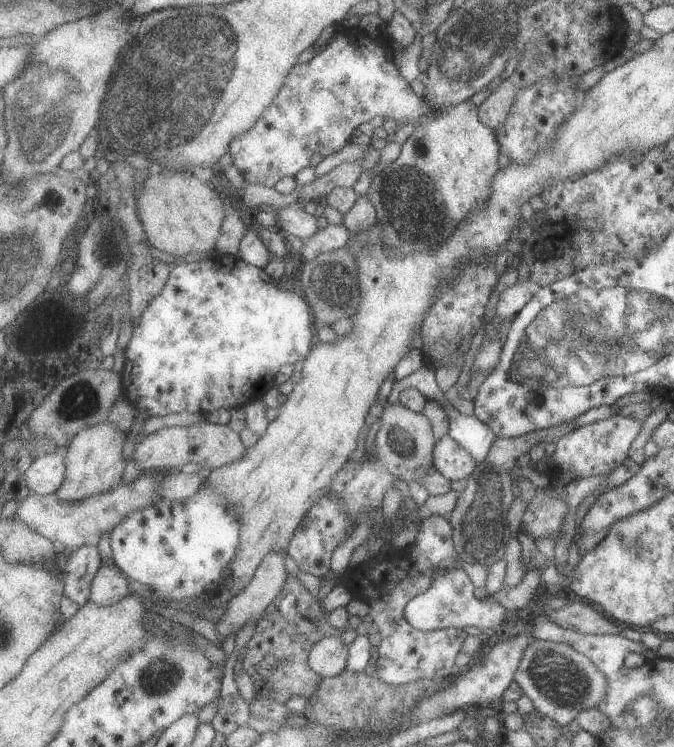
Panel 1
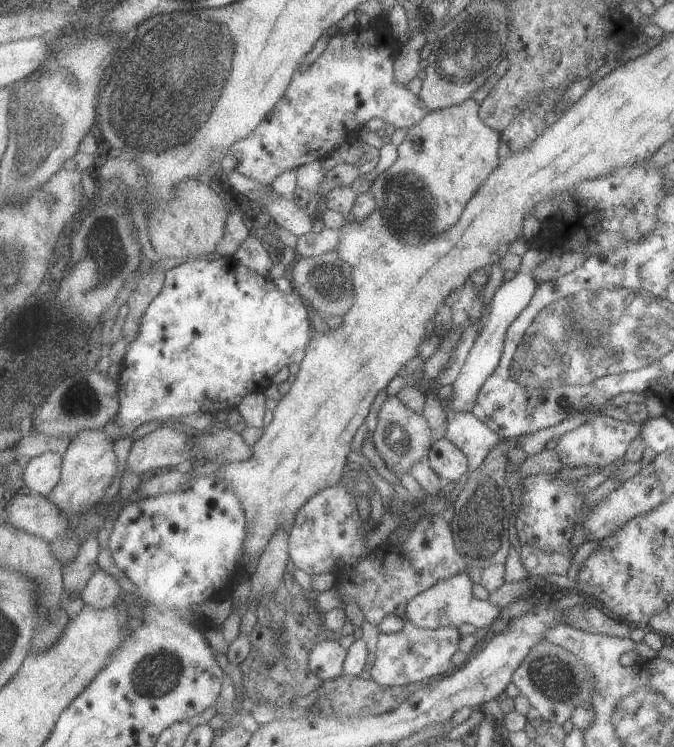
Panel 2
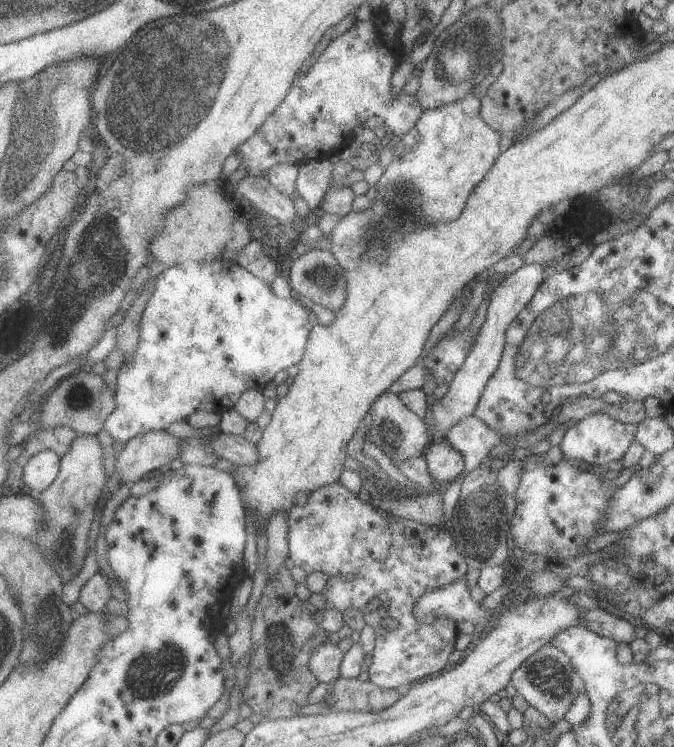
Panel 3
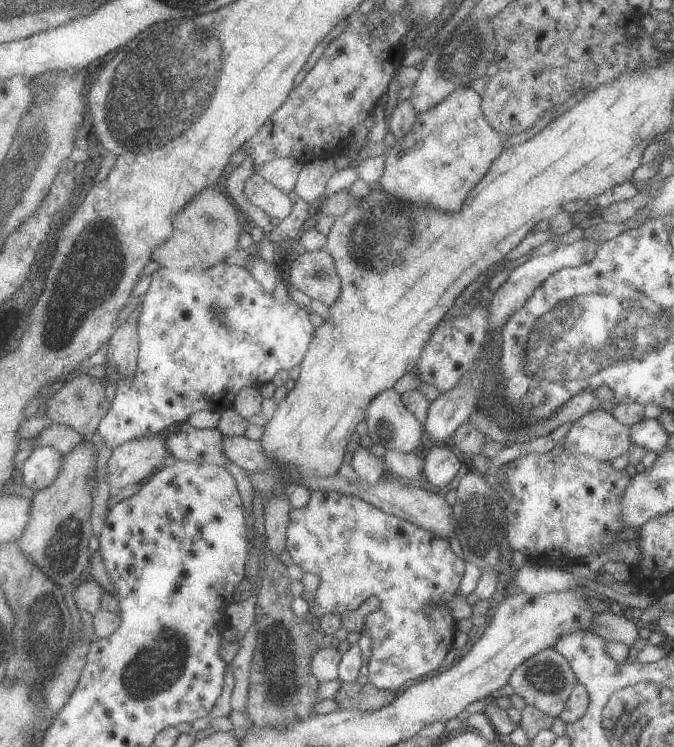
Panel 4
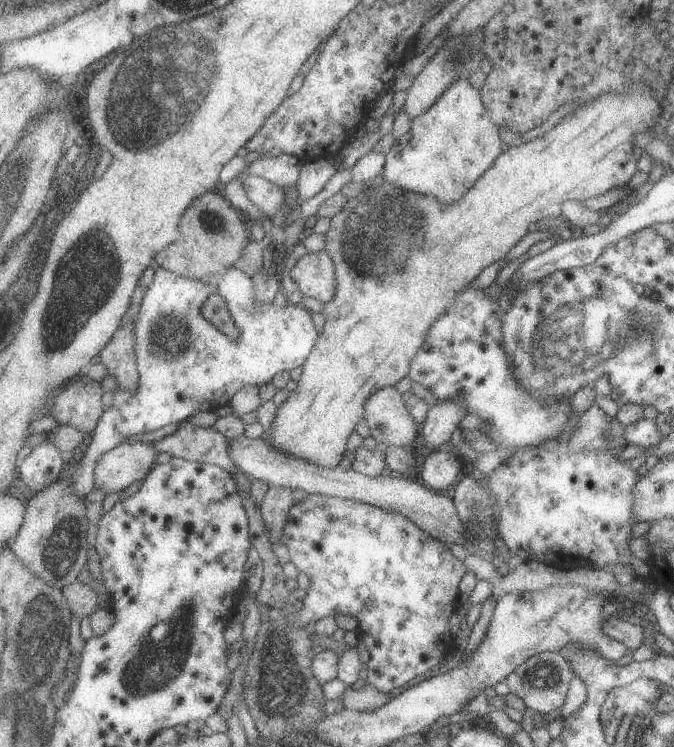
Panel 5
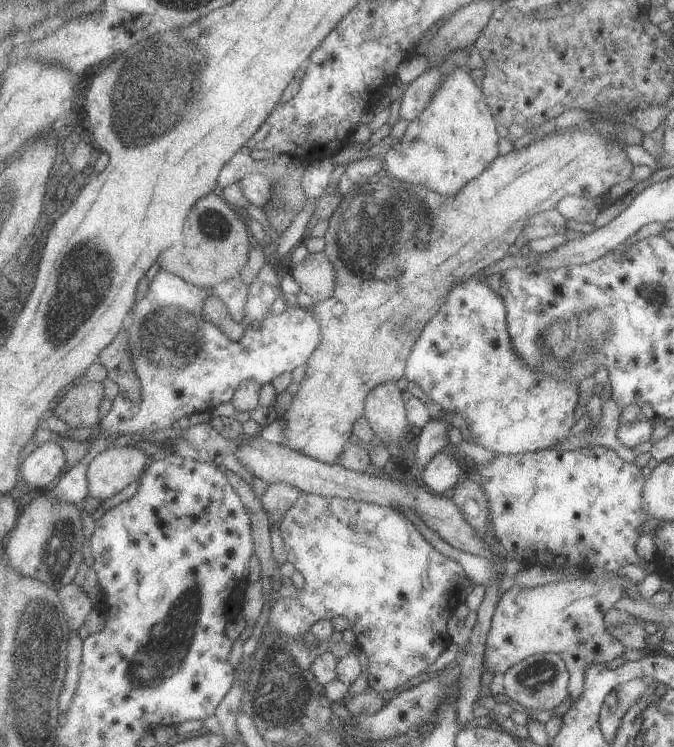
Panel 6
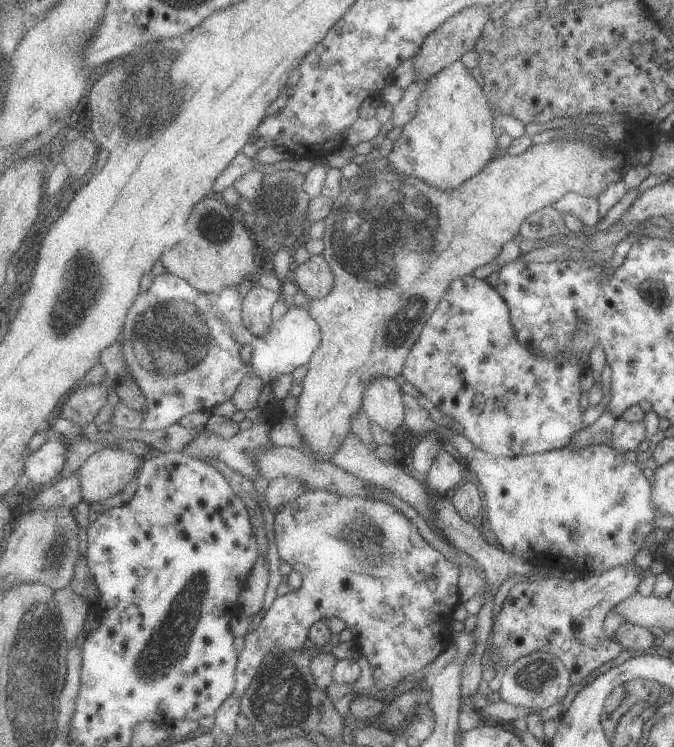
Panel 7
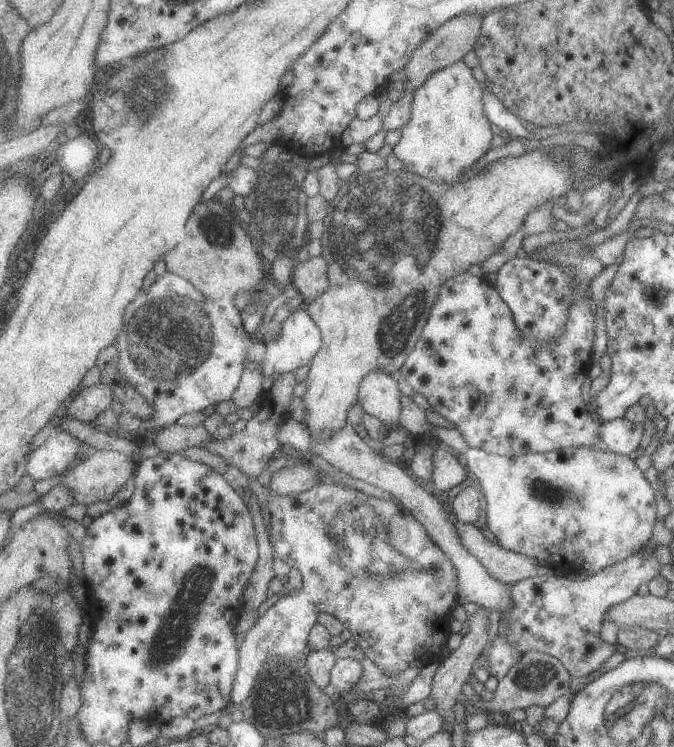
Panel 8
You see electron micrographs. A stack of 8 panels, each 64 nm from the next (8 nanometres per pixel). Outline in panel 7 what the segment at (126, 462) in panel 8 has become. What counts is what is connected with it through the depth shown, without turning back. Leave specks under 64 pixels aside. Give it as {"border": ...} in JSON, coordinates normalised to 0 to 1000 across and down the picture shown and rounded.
{"border":[[[163,594],[138,606],[116,627],[123,671],[134,676],[177,661],[194,643],[205,640],[214,614]]]}

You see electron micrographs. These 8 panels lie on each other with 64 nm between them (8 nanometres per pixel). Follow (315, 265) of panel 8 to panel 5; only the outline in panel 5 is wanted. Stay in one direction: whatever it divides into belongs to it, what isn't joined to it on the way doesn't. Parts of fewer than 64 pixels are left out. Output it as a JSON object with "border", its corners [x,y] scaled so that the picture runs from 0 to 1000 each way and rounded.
{"border":[[[484,333],[450,341],[430,363],[430,369],[451,396],[467,399],[478,407],[491,404],[500,394],[499,356]]]}

